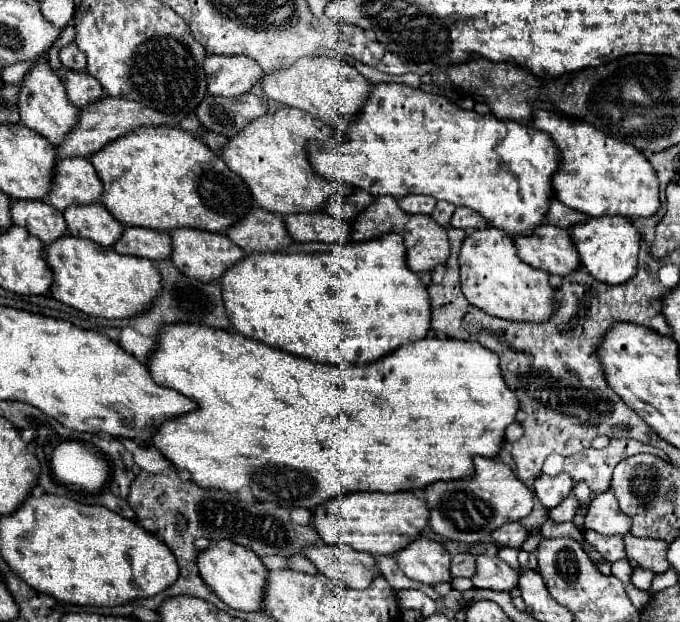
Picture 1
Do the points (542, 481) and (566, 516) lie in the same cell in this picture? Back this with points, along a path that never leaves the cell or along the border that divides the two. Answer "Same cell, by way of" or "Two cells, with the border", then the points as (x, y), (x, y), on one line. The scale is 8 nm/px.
Two cells, with the border (548, 511), (561, 504), (572, 493)

